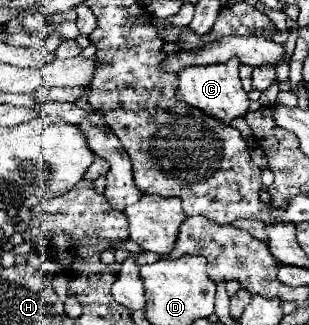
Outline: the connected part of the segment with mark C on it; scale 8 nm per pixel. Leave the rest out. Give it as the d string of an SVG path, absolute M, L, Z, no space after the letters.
M227 60L223 64L209 64L209 66L193 66L193 68L183 68L178 73L179 86L176 96L180 101L203 110L205 114L221 118L225 124L229 124L237 116L245 116L249 108L249 98L247 92L241 86L239 78L239 60Z

